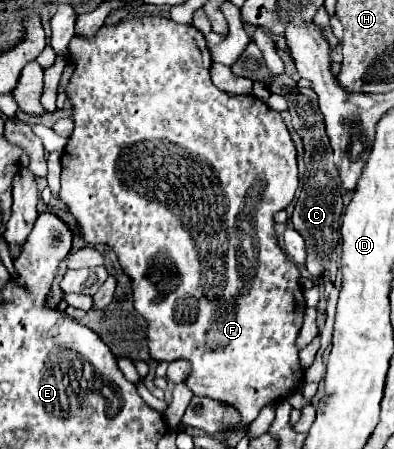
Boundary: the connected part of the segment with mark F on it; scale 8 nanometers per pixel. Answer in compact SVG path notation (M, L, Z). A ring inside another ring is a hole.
M153 16L153 18L143 18L143 20L133 20L133 22L121 22L117 26L103 26L101 32L95 36L95 38L79 38L75 36L73 38L73 44L69 46L71 48L71 60L75 62L75 76L71 80L71 86L69 86L69 100L73 104L73 122L75 122L75 130L63 150L63 172L61 172L61 200L67 204L69 212L73 214L75 218L75 224L77 224L77 230L79 230L79 236L83 238L83 242L91 244L91 246L109 246L111 250L115 250L117 254L117 260L119 260L119 266L121 270L129 276L131 280L131 288L133 288L133 306L135 310L145 318L147 322L147 346L149 346L149 356L157 362L173 362L173 360L187 360L191 362L191 368L189 368L189 374L185 378L185 384L189 386L189 390L195 394L195 396L207 396L211 400L217 400L225 406L233 406L237 412L239 412L239 422L235 426L229 426L225 432L229 430L239 430L239 428L247 428L261 412L261 408L269 406L269 404L279 404L281 400L285 400L287 396L291 396L291 392L295 394L295 390L299 388L305 372L301 368L301 362L299 362L299 348L295 344L297 340L297 334L303 326L303 316L305 316L305 298L303 298L303 290L299 286L299 270L297 266L287 260L285 252L279 248L277 240L275 240L275 220L273 220L273 214L283 210L293 198L295 198L295 192L297 192L297 186L299 186L299 170L297 170L297 150L295 150L295 144L291 140L291 134L281 118L279 112L271 110L265 102L261 102L257 96L229 96L225 92L221 92L219 88L213 86L211 78L209 78L209 68L213 64L211 60L211 54L207 52L207 42L203 38L203 34L193 28L193 26L183 26L183 24L175 24L173 20L169 18L159 18L159 16Z

